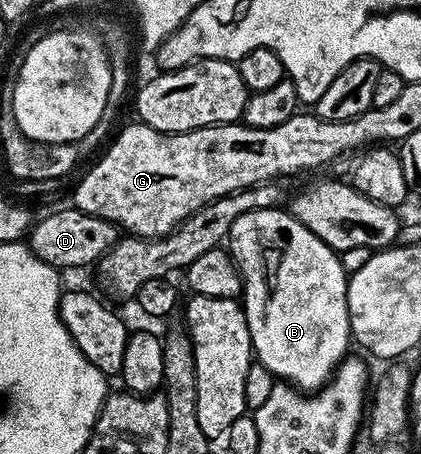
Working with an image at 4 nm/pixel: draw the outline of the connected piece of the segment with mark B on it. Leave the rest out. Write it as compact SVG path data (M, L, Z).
M282 208L258 209L241 215L241 219L233 223L226 244L243 275L241 304L258 364L260 361L275 379L286 379L307 391L326 385L340 361L348 356L347 344L350 346L353 341L347 306L349 273L339 262L340 254Z

